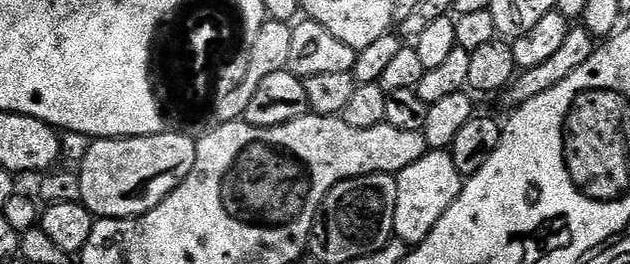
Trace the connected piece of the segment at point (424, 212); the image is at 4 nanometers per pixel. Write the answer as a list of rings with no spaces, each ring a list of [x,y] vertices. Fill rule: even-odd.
[[[428,150],[409,168],[400,170],[395,175],[397,180],[397,208],[393,212],[394,237],[406,242],[414,248],[433,232],[437,220],[449,212],[453,200],[461,196],[465,176],[457,172],[457,164],[453,164],[453,156],[447,150]]]

